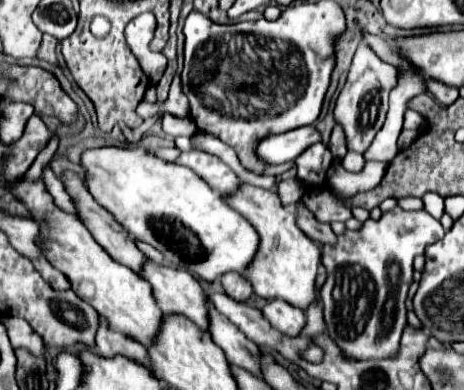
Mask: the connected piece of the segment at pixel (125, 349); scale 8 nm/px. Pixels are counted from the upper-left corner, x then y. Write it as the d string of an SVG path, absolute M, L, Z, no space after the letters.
M103 322L103 326L99 328L97 350L105 358L125 356L125 358L131 358L137 364L141 364L141 366L145 366L145 368L151 370L151 360L149 360L147 350L143 346L139 346L139 342L131 342L129 338L123 338L119 332L107 330L107 322Z

